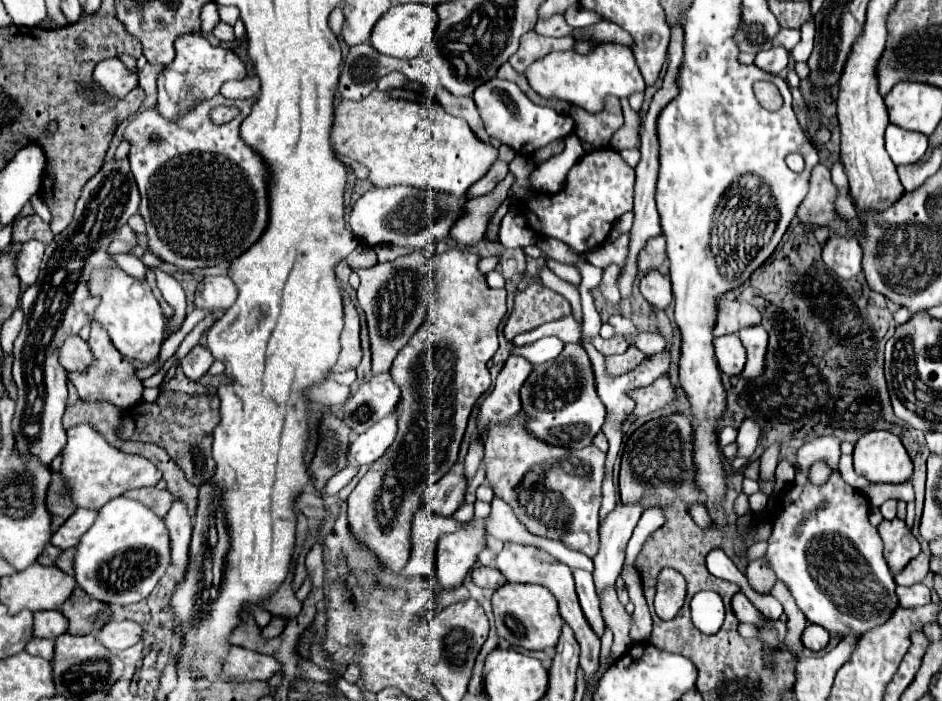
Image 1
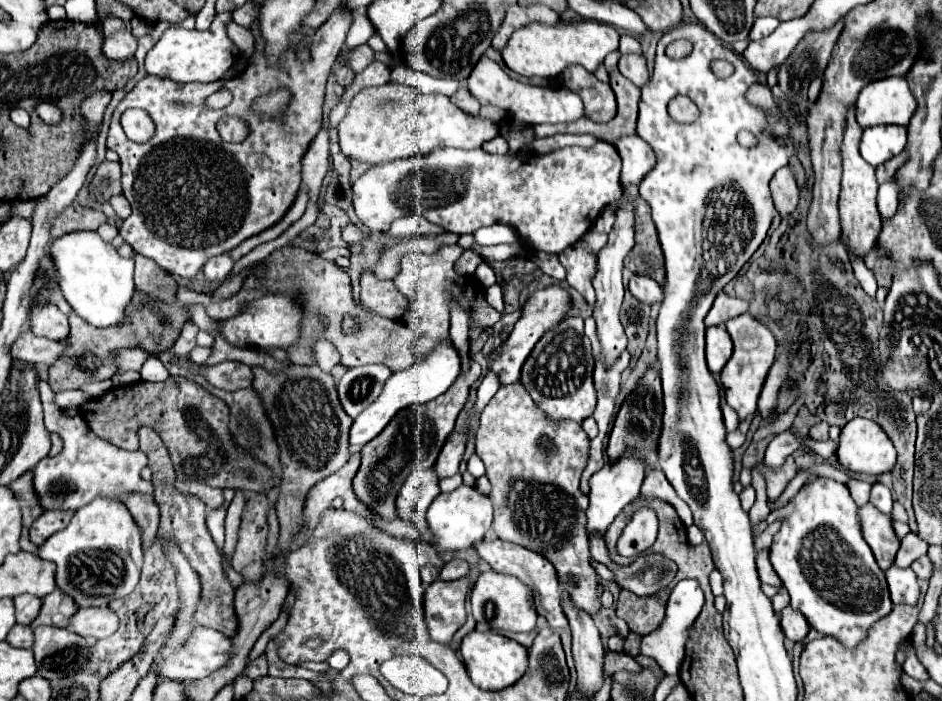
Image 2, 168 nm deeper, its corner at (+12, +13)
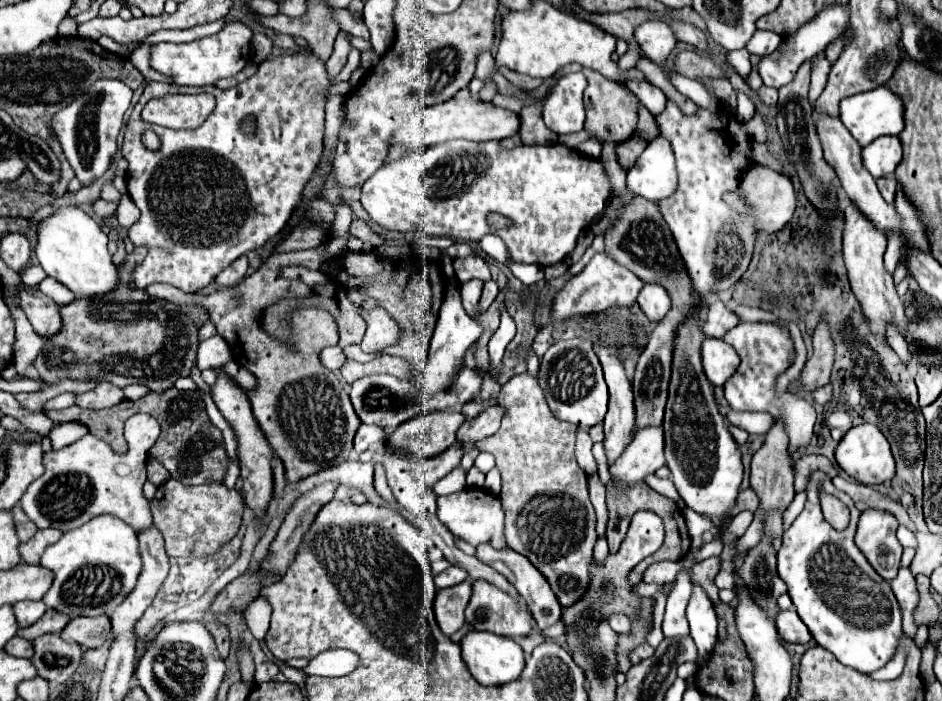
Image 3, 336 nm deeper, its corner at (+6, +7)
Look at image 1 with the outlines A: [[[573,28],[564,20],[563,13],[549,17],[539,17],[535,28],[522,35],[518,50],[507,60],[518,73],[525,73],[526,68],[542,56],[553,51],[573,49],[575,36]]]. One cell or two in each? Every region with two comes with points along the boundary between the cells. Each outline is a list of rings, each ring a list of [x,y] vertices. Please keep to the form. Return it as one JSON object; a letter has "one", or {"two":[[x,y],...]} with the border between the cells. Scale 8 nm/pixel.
{"A":{"two":[[533,29],[547,36],[570,35]]}}

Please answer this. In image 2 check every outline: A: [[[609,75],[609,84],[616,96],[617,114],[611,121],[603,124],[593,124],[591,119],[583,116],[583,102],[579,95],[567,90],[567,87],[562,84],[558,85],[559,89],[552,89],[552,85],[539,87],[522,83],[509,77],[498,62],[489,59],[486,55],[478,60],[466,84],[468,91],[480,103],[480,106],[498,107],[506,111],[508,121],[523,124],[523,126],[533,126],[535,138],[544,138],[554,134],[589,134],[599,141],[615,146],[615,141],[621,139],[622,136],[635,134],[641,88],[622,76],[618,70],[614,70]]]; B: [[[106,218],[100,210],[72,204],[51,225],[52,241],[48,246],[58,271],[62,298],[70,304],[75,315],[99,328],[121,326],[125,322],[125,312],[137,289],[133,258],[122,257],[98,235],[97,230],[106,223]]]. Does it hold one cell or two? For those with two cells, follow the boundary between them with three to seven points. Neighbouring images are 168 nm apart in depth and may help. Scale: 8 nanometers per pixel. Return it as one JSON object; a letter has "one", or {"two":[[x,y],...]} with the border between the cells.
{"A":{"two":[[582,116],[570,122],[538,123],[533,126]]},"B":{"two":[[96,231],[71,231],[52,240]]}}

